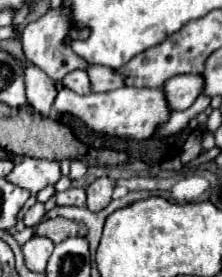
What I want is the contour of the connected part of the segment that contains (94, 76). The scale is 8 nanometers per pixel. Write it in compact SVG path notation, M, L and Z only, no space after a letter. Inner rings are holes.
M88 67L88 75L92 79L92 91L112 91L124 87L126 75L110 67Z

